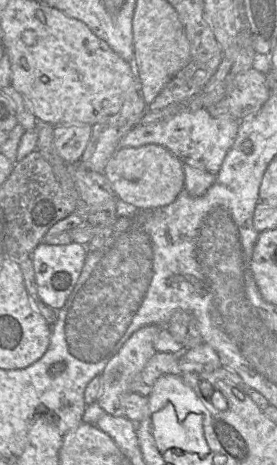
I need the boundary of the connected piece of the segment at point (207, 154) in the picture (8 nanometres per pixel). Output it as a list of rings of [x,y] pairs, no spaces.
[[[206,109],[178,113],[151,124],[137,124],[120,140],[118,147],[140,147],[157,144],[164,147],[183,164],[218,174],[223,160],[237,136],[239,120],[214,117]]]

